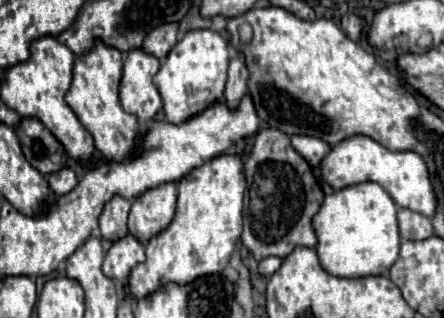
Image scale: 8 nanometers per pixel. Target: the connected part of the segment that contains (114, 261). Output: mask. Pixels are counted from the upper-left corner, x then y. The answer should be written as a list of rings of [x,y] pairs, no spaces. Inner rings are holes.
[[[127,234],[121,240],[115,240],[113,246],[109,248],[105,262],[103,262],[103,272],[111,280],[125,280],[129,272],[145,260],[145,246],[137,242],[131,234]]]

